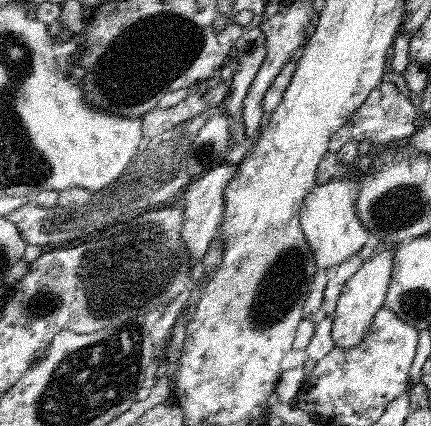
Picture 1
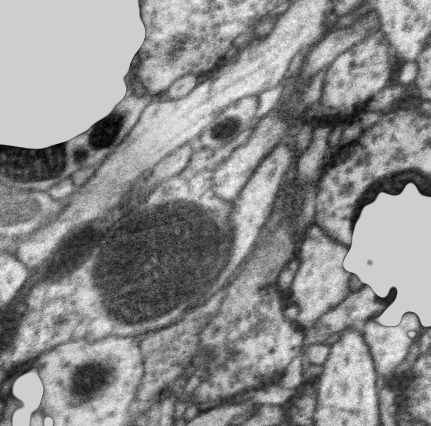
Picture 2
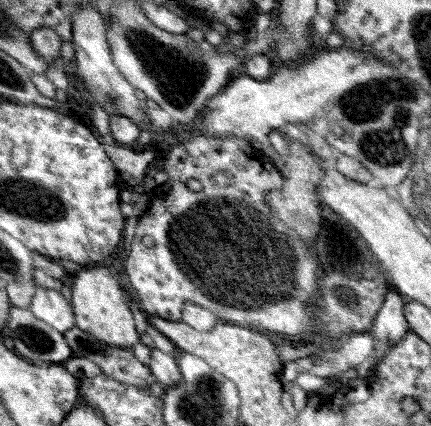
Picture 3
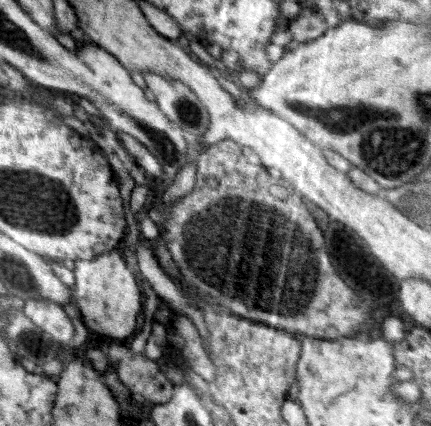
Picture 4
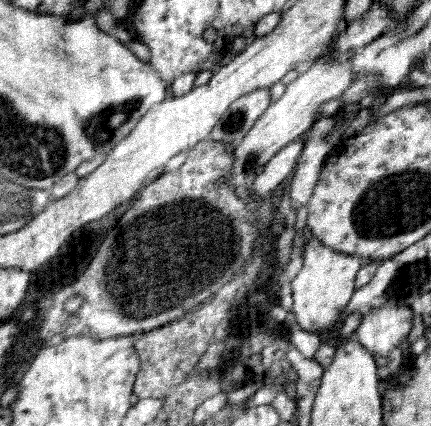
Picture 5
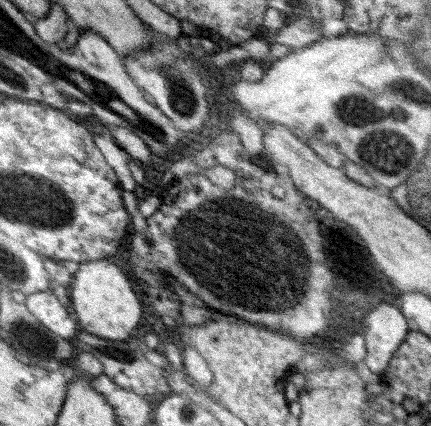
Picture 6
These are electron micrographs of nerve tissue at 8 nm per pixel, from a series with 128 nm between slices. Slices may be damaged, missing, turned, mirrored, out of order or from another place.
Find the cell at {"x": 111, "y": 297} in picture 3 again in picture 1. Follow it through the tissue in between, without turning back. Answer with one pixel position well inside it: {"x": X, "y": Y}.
{"x": 328, "y": 220}

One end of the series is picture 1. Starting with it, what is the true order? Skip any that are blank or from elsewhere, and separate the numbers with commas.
1, 2, 5, 4, 6, 3

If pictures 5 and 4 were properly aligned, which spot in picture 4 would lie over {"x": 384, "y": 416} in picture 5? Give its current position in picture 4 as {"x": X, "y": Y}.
{"x": 46, "y": 416}

